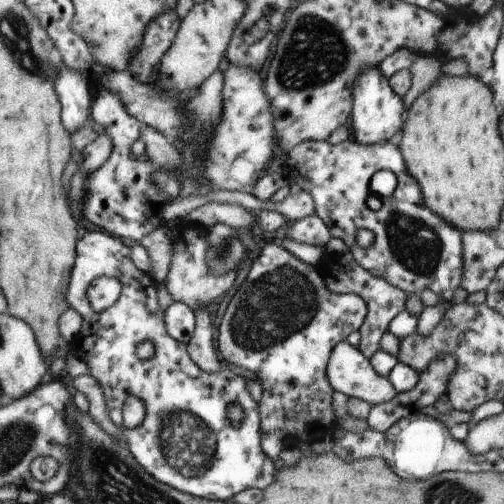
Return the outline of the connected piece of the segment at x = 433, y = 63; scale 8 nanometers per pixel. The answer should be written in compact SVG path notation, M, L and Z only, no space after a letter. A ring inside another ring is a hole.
M416 54L415 60L413 60L413 64L411 64L409 70L412 84L405 93L405 96L402 96L406 112L409 106L411 106L411 102L435 82L437 74L439 73L439 66L437 64L439 62L431 55Z

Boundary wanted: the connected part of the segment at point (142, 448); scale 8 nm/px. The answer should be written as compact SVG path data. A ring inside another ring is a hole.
M93 230L93 232L85 231L81 235L80 242L77 243L75 264L73 264L71 270L72 275L69 276L69 286L68 291L65 292L65 300L68 301L68 306L79 314L81 318L81 330L79 330L79 334L73 336L73 340L70 340L69 347L73 350L73 355L79 358L79 360L82 360L87 365L87 368L89 368L89 375L95 379L95 382L97 382L103 393L105 406L107 408L107 416L109 416L109 420L111 420L117 428L122 426L121 408L123 408L123 402L125 402L127 396L133 396L133 398L137 398L137 400L143 404L144 419L141 420L141 424L132 429L121 427L121 434L123 434L123 438L125 438L125 445L128 451L135 457L136 461L141 464L141 468L145 468L145 472L149 472L155 480L169 485L169 488L177 489L179 492L190 494L191 496L206 498L207 500L230 500L230 498L233 498L233 496L237 492L243 490L243 488L259 488L259 490L261 490L261 488L265 488L267 484L271 484L273 472L275 472L273 468L275 468L275 466L273 466L273 462L271 462L267 456L261 454L261 448L259 448L260 416L257 416L257 404L255 404L255 400L249 396L249 391L246 389L246 385L244 384L245 379L241 376L237 376L237 374L233 374L226 366L219 370L219 372L201 371L201 369L191 361L189 355L187 355L187 351L185 350L186 344L175 340L169 332L165 332L165 326L163 326L163 312L161 312L161 308L157 306L157 296L155 296L155 286L153 286L155 282L153 282L151 276L147 276L145 272L141 272L141 269L138 269L136 265L133 264L131 248L127 248L119 238L113 238L113 236L105 234L102 230ZM101 276L105 276L105 278L115 278L115 280L121 284L121 290L117 300L115 300L109 308L105 308L105 310L102 310L100 313L96 313L91 310L86 292L87 288L89 288L89 284L91 284L91 280L101 278ZM145 340L149 340L149 342L153 344L153 356L151 356L149 360L137 360L137 358L135 358L135 346L137 346L139 342L145 342ZM229 404L237 404L237 406L243 410L243 420L239 422L239 426L233 426L233 424L227 420L227 406L229 406Z

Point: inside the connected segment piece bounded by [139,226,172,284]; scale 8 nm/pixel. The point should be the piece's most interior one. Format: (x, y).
(157, 244)

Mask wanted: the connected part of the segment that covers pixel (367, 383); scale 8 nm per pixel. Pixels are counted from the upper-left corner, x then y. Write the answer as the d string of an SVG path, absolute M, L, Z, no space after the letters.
M344 340L336 344L332 351L328 362L328 382L334 389L337 389L337 392L368 401L371 407L375 404L387 403L388 400L395 398L397 393L388 377L377 373L368 357L365 357L357 347L347 344Z

